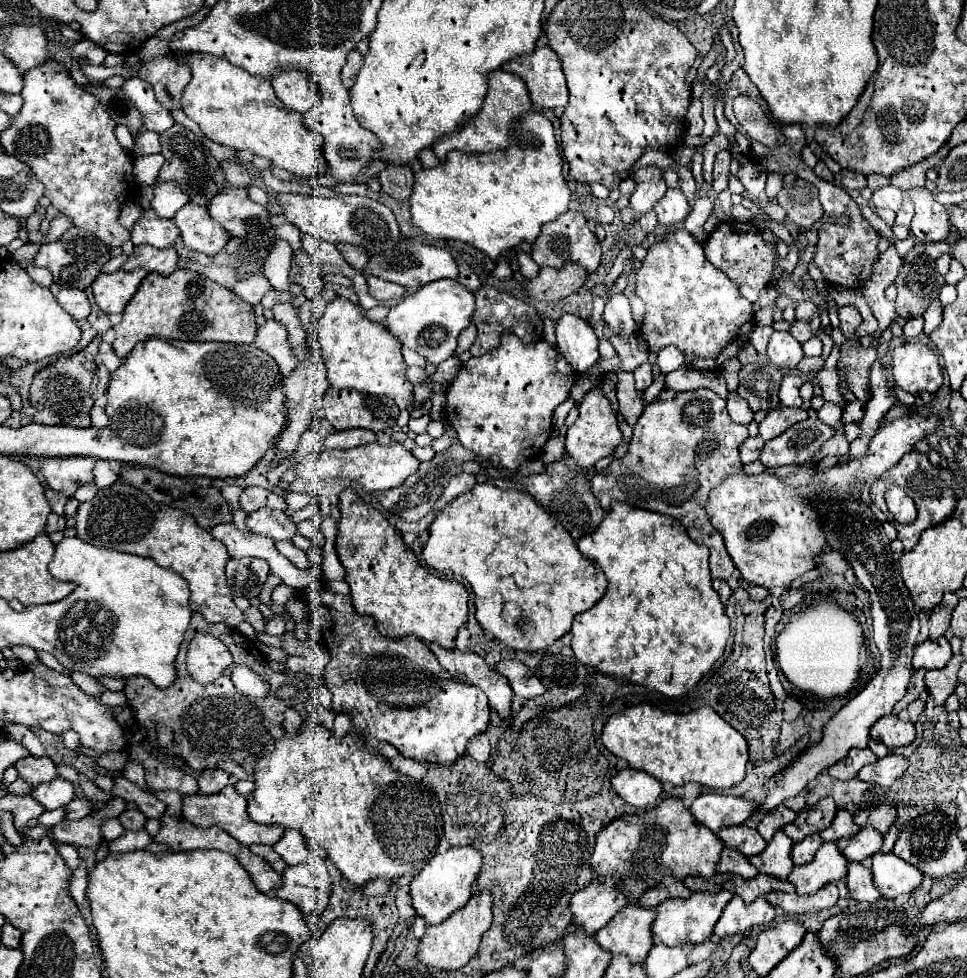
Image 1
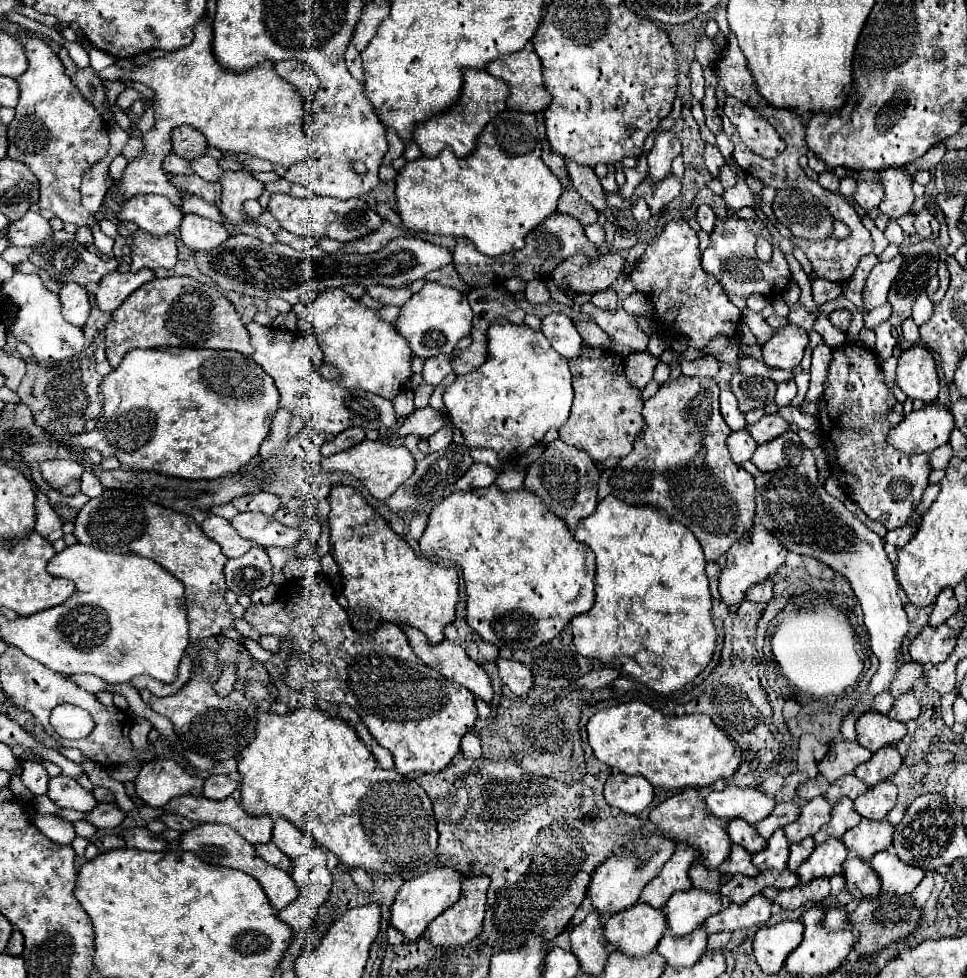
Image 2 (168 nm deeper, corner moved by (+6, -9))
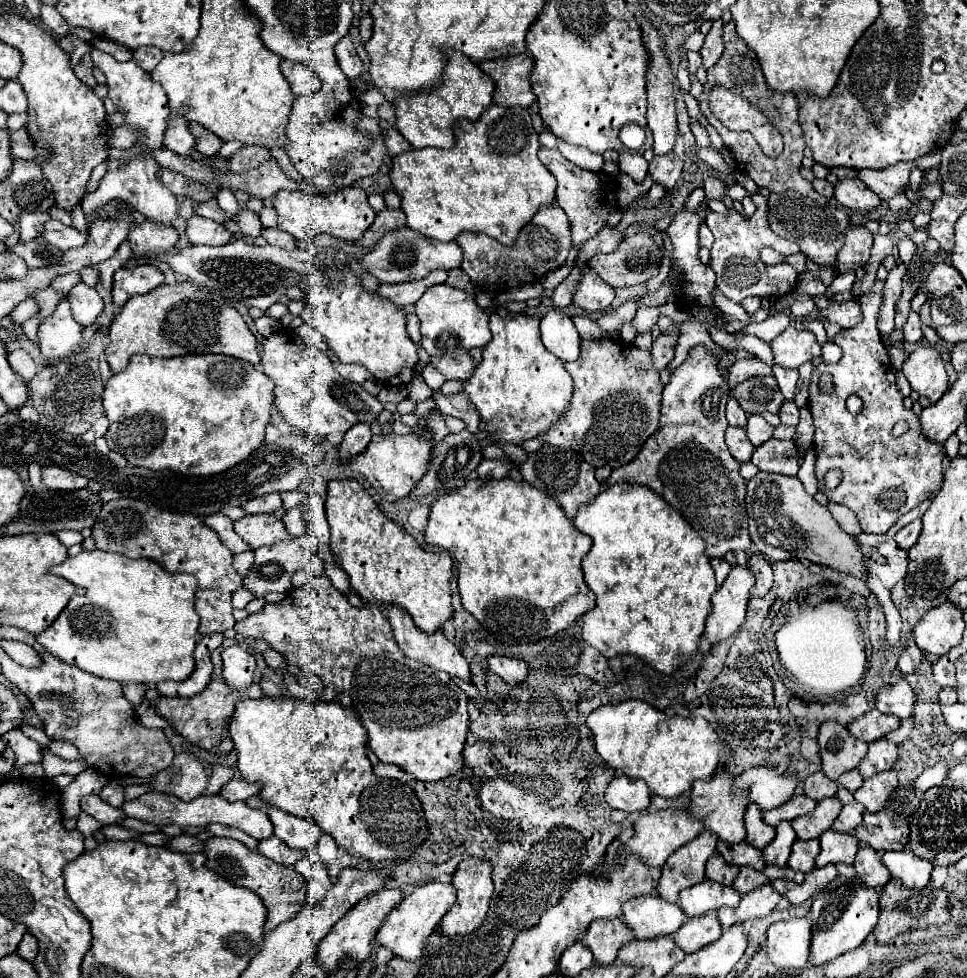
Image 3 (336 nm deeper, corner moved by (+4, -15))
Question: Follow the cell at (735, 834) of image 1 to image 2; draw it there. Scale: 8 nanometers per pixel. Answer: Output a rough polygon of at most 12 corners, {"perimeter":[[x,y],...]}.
{"perimeter":[[742,818],[730,822],[732,842],[750,854],[762,852],[766,840]]}

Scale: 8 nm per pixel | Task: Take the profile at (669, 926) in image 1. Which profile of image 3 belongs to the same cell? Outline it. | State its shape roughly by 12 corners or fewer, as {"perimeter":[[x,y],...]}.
{"perimeter":[[704,880],[682,890],[678,906],[700,918],[722,906],[736,908],[732,886]]}

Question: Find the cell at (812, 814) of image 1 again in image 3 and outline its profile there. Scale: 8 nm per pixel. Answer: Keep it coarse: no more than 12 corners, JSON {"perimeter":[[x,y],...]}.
{"perimeter":[[822,800],[808,816],[792,820],[800,840],[820,838],[834,824],[842,804]]}

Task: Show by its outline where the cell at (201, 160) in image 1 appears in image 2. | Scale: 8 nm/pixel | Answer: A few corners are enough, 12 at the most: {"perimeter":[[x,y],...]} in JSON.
{"perimeter":[[178,126],[172,134],[174,154],[190,160],[208,148],[196,128]]}

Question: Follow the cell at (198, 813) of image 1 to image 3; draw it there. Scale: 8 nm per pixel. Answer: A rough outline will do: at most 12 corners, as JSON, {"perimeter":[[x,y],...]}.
{"perimeter":[[158,792],[124,802],[128,818],[156,826],[218,822],[256,840],[272,836],[264,810],[222,796],[182,802]]}

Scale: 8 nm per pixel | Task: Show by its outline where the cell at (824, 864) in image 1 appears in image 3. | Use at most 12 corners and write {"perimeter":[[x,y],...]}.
{"perimeter":[[826,830],[816,868],[850,866],[858,844],[854,834]]}

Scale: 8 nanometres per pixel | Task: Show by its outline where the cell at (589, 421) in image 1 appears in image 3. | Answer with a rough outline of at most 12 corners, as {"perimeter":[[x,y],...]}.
{"perimeter":[[582,340],[574,394],[540,436],[594,468],[628,464],[658,428],[650,350]]}

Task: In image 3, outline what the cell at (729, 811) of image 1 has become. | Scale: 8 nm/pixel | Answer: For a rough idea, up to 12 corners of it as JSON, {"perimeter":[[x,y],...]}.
{"perimeter":[[772,768],[736,778],[750,804],[770,812],[790,800],[798,782]]}

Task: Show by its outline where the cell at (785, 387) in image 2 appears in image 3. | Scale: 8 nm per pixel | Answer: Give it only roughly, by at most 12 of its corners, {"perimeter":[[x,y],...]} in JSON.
{"perimeter":[[772,368],[784,398],[794,400],[798,370]]}

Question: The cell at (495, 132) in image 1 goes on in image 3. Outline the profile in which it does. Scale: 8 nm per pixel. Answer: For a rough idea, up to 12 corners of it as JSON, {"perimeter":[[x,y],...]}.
{"perimeter":[[460,52],[442,84],[398,98],[412,148],[452,148],[458,120],[478,122],[496,84]]}

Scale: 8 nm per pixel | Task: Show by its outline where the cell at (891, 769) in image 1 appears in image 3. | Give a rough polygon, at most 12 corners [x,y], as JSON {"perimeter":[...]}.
{"perimeter":[[882,738],[870,744],[858,770],[864,778],[894,768],[898,748]]}

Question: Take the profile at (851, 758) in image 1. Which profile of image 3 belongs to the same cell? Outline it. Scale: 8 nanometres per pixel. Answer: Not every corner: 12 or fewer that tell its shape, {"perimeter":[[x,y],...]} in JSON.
{"perimeter":[[838,722],[818,734],[822,772],[838,780],[868,754],[868,744]]}

